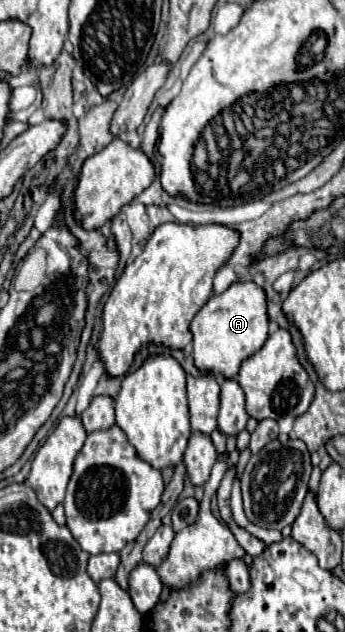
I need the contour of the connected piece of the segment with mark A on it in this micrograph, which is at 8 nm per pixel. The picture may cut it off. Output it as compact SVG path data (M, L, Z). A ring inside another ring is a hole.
M235 281L229 289L213 295L195 315L191 323L193 331L193 357L201 371L211 371L213 375L235 377L239 365L257 353L269 335L267 317L267 295L263 287L253 281Z

